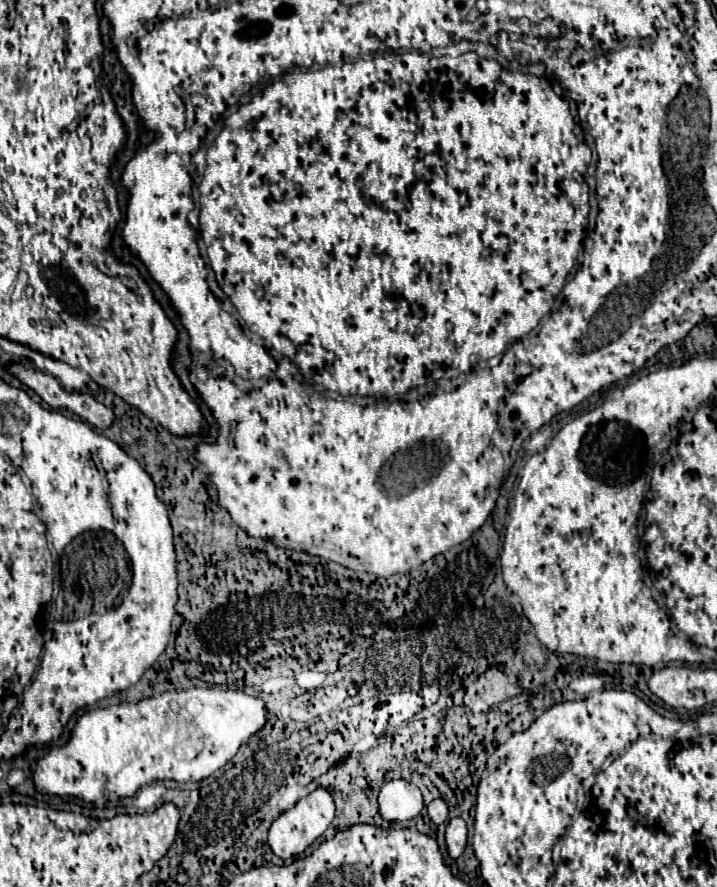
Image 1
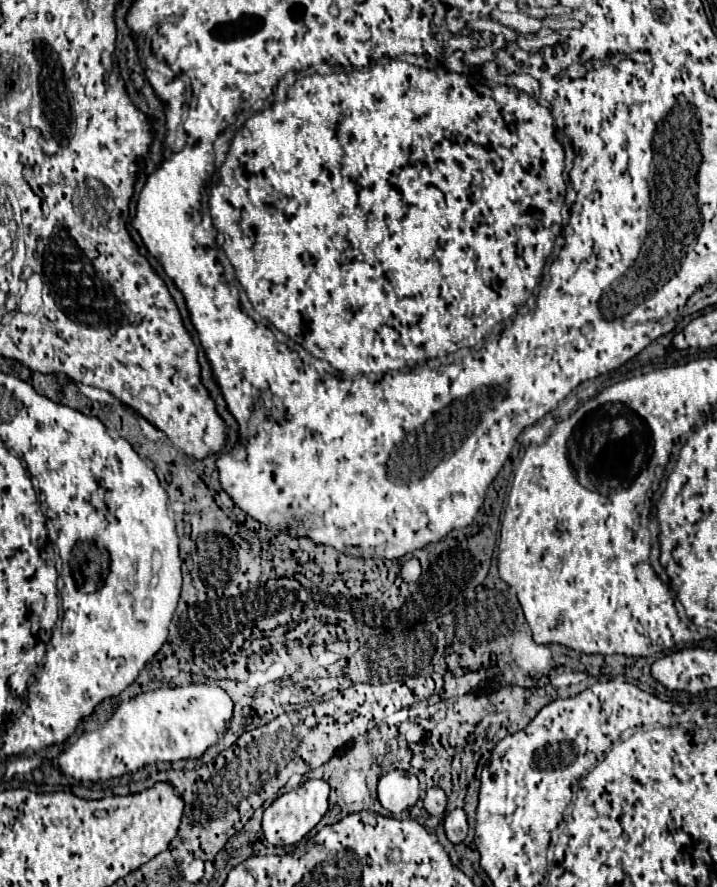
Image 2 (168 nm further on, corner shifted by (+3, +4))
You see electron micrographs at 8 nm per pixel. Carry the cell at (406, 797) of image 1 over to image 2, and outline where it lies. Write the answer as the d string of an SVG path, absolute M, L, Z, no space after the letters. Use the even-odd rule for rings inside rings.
M390 771L378 783L378 801L392 815L416 805L418 797L418 779L406 771Z

